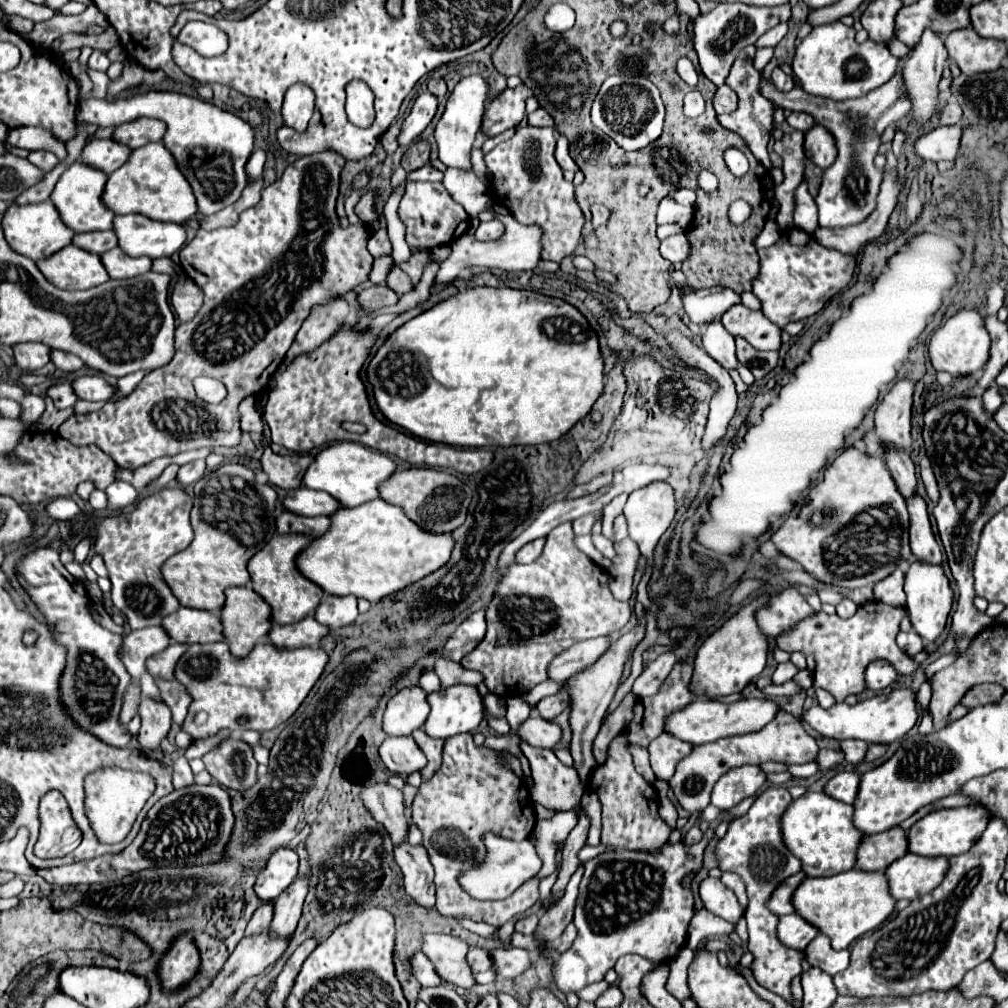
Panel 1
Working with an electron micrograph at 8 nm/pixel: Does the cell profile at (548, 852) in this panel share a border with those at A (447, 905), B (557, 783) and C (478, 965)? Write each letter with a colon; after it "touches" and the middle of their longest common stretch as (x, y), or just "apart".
A: touches (534, 827)
B: touches (566, 810)
C: apart

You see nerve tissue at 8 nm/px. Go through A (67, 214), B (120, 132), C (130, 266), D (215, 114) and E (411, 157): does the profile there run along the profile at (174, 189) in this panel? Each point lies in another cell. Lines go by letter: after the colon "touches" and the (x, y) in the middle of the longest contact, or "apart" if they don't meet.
A: touches (102, 201)
B: touches (146, 144)
C: apart
D: touches (182, 174)
E: apart

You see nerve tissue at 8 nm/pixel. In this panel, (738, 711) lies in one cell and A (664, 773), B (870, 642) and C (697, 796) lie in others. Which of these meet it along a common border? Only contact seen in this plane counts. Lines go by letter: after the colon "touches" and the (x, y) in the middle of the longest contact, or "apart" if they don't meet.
A: touches (678, 738)
B: apart
C: touches (740, 733)

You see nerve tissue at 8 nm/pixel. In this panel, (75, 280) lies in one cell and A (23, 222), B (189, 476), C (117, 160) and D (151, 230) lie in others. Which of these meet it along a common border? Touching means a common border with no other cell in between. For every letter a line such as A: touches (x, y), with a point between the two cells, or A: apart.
A: touches (54, 252)
B: apart
C: apart
D: apart

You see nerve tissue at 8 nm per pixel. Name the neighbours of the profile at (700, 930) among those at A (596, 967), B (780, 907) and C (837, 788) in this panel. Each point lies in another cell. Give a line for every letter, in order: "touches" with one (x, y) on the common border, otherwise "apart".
A: touches (688, 927)
B: apart
C: apart

